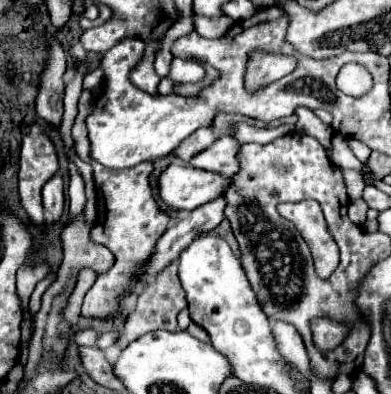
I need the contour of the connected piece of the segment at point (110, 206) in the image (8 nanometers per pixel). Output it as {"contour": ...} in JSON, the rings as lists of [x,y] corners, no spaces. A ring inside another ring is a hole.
{"contour":[[[83,90],[79,98],[79,116],[73,124],[73,140],[77,156],[93,166],[93,178],[97,188],[97,224],[91,230],[91,238],[99,244],[105,244],[115,254],[115,264],[105,274],[99,274],[95,284],[89,288],[83,300],[81,316],[89,320],[113,320],[125,306],[121,296],[129,292],[131,296],[137,296],[137,274],[143,266],[143,262],[151,256],[151,250],[155,248],[155,242],[161,238],[163,230],[169,226],[169,216],[159,208],[149,176],[153,172],[153,162],[139,162],[139,166],[127,168],[127,170],[107,170],[105,166],[99,166],[99,162],[91,162],[89,152],[89,138],[87,138],[87,126],[85,118],[93,110],[93,96],[89,90]]]}

